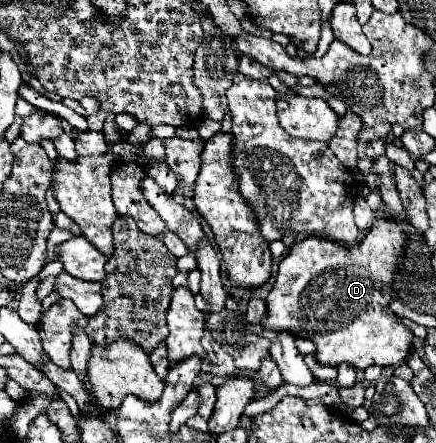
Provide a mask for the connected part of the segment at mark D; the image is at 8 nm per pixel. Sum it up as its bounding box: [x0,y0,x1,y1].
[262,220,414,370]

